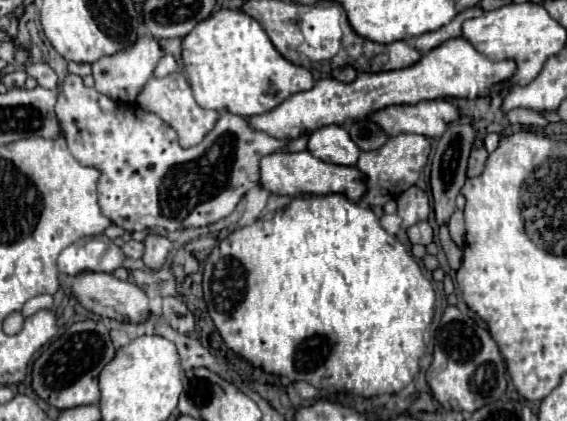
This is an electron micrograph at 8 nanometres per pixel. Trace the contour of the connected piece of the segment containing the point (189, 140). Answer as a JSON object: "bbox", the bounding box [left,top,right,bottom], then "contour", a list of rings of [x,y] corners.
{"bbox":[136,72,220,148],"contour":[[[174,72],[174,74],[168,74],[164,78],[152,78],[144,86],[144,90],[140,92],[136,102],[146,112],[158,114],[164,122],[168,122],[178,132],[180,146],[184,146],[184,148],[200,144],[200,140],[204,140],[204,136],[214,128],[214,124],[220,118],[220,114],[216,110],[204,110],[196,104],[194,96],[192,96],[192,88],[190,88],[184,72]]]}

